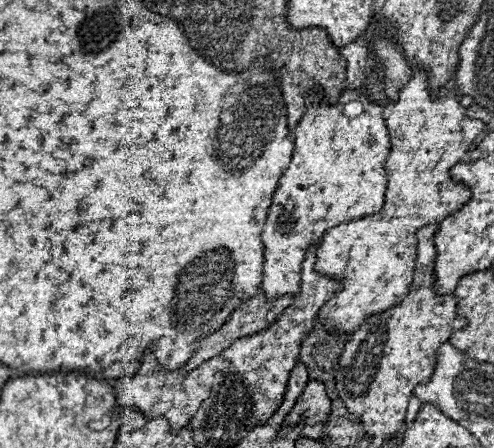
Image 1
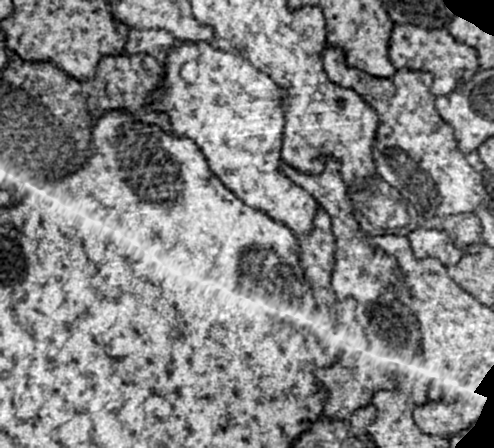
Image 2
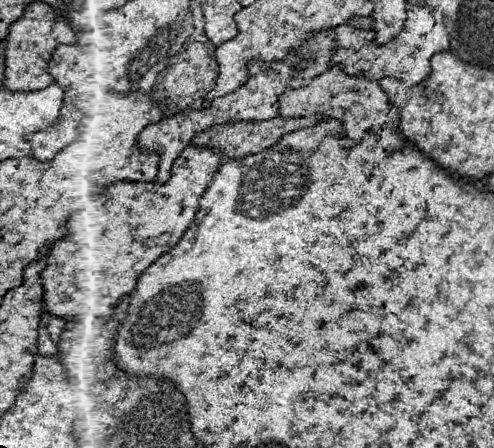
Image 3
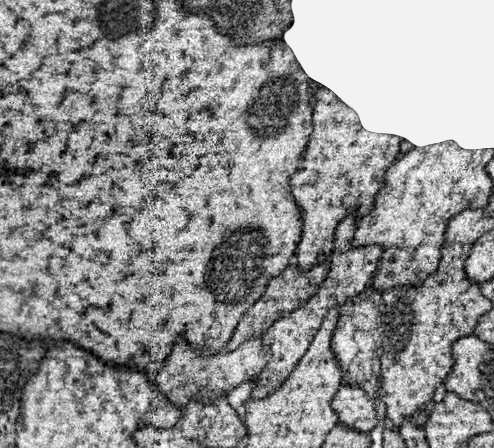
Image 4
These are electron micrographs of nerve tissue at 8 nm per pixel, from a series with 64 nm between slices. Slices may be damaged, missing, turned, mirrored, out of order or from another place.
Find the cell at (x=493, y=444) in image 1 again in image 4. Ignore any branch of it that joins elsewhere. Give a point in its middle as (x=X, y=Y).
(x=481, y=375)

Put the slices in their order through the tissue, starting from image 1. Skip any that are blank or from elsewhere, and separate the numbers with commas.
1, 2, 3, 4

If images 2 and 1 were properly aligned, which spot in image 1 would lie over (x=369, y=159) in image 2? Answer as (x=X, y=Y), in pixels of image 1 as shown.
(x=363, y=307)

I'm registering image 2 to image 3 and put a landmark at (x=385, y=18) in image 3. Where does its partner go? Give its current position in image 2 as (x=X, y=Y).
(x=430, y=410)

